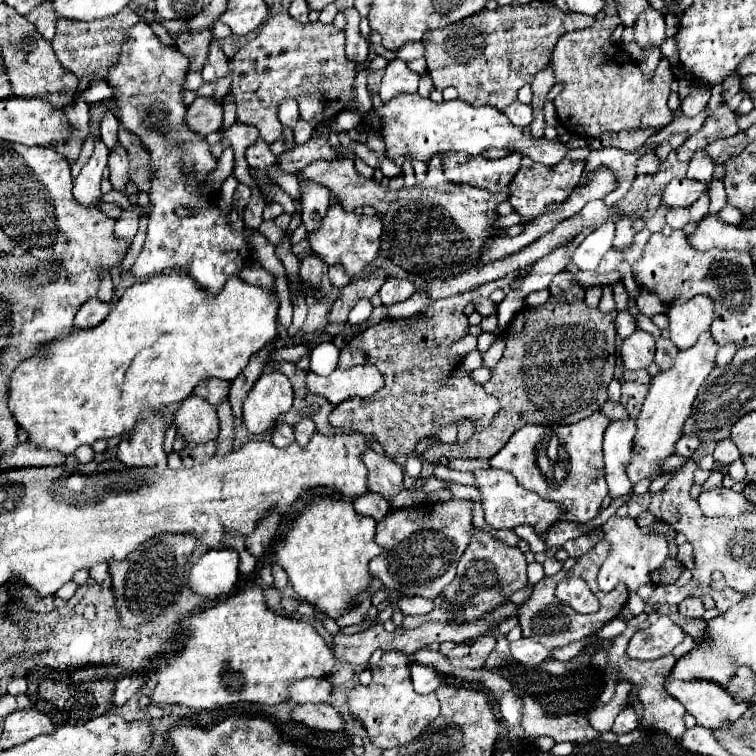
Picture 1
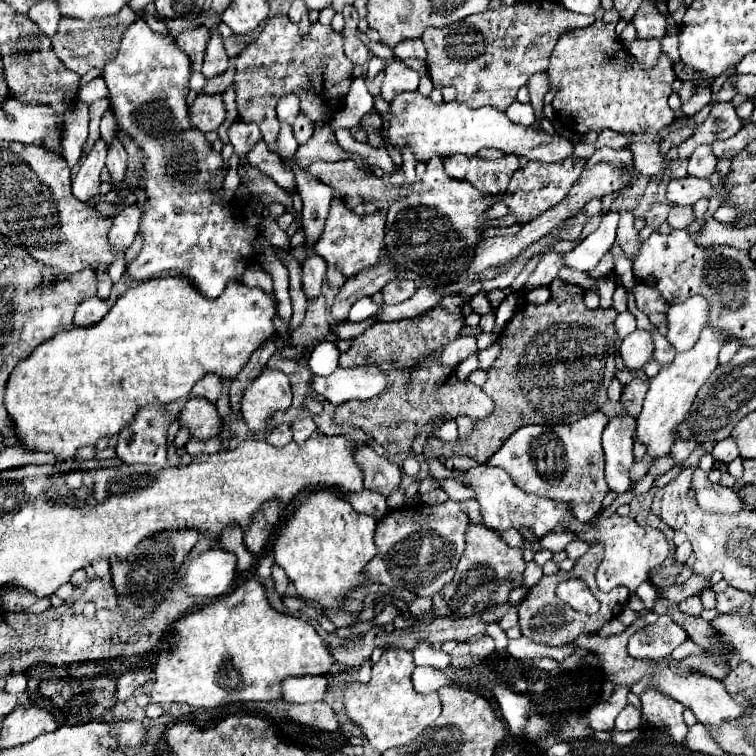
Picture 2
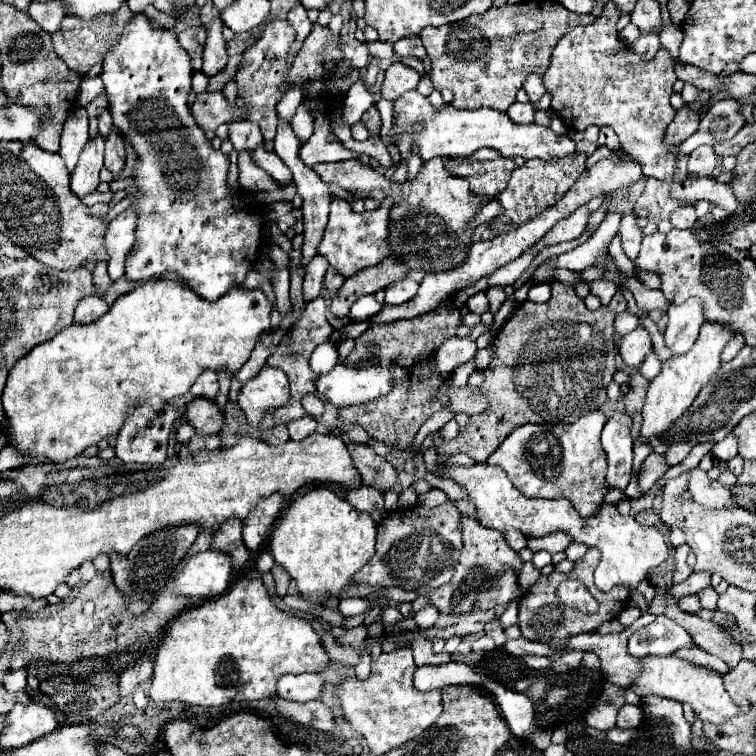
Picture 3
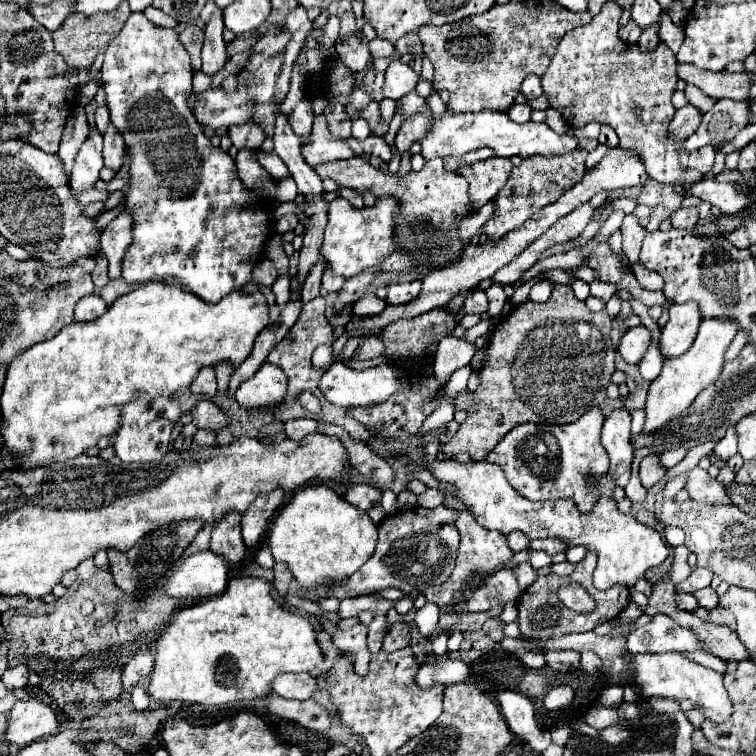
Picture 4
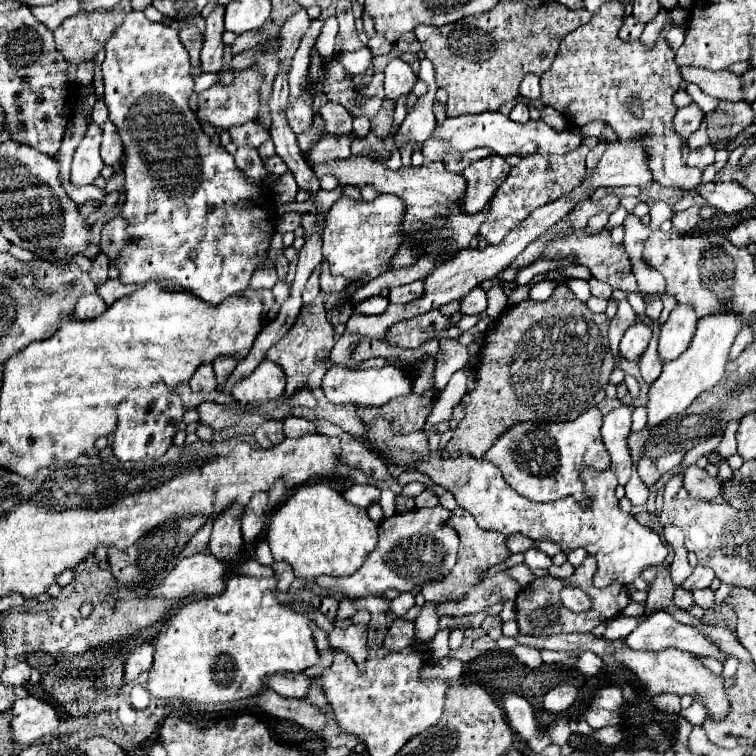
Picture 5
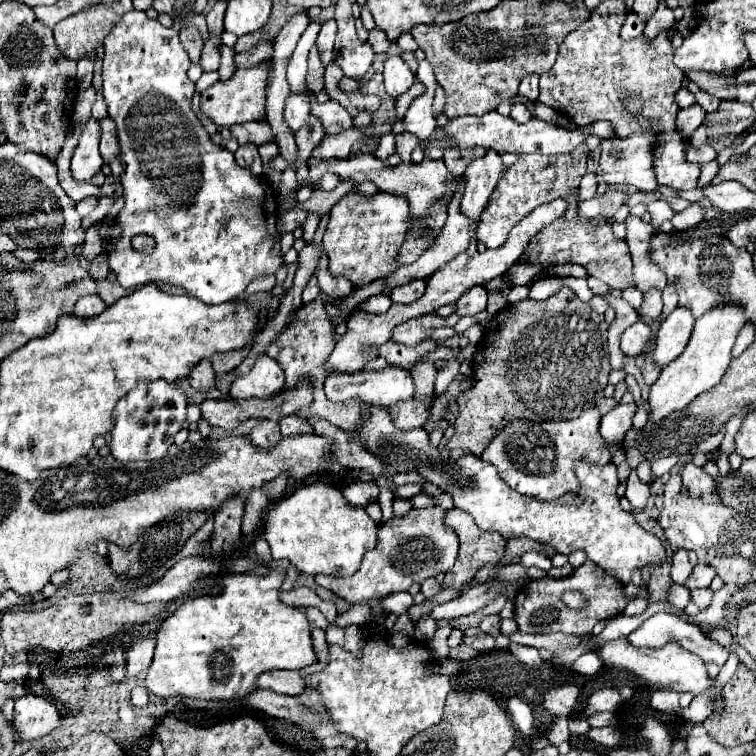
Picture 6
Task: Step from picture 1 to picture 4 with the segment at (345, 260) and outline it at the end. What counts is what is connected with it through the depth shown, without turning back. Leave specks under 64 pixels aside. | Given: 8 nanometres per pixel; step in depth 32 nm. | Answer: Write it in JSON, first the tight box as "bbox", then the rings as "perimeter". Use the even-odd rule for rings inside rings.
{"bbox":[320,196,400,278],"perimeter":[[[382,196],[374,206],[354,208],[346,198],[336,198],[328,210],[328,224],[324,230],[324,244],[320,248],[322,256],[330,264],[332,274],[340,274],[344,278],[352,278],[364,270],[380,272],[384,258],[396,252],[396,214],[400,210],[400,202],[392,196]]]}

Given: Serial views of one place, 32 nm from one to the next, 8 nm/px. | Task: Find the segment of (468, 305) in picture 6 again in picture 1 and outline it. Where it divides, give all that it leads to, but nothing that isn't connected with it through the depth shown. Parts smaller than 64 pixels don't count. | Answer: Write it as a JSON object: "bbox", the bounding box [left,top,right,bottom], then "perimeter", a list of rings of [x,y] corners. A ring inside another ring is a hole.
{"bbox":[474,298,496,316],"perimeter":[[[480,298],[480,300],[476,300],[474,304],[476,304],[476,312],[482,314],[482,316],[496,314],[496,304],[494,304],[490,298]]]}

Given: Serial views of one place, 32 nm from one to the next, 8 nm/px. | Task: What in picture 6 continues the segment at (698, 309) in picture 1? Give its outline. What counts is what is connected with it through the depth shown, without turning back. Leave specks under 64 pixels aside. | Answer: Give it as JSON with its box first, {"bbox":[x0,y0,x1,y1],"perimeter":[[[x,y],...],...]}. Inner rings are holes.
{"bbox":[652,306,694,368],"perimeter":[[[678,306],[662,324],[656,334],[656,346],[652,350],[652,362],[658,368],[668,366],[674,358],[682,354],[682,350],[688,344],[690,332],[694,326],[694,316]]]}

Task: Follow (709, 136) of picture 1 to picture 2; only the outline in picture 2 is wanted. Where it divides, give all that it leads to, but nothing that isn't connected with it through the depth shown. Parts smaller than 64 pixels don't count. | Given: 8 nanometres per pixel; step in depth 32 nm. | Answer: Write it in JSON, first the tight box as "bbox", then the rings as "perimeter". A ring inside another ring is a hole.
{"bbox":[678,102,742,158],"perimeter":[[[718,102],[712,106],[708,118],[696,128],[696,132],[678,146],[678,158],[688,158],[700,144],[732,138],[740,128],[742,118],[736,114],[736,106],[732,102]]]}

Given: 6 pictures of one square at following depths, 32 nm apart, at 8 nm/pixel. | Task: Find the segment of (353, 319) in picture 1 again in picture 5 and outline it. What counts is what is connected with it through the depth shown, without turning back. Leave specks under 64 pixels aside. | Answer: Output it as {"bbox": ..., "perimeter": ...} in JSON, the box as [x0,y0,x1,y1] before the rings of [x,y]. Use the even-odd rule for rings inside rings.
{"bbox":[354,296,390,314],"perimeter":[[[372,296],[372,298],[364,300],[364,302],[360,302],[354,310],[362,312],[362,314],[380,314],[380,312],[384,312],[388,308],[388,304],[390,302],[384,296]]]}

